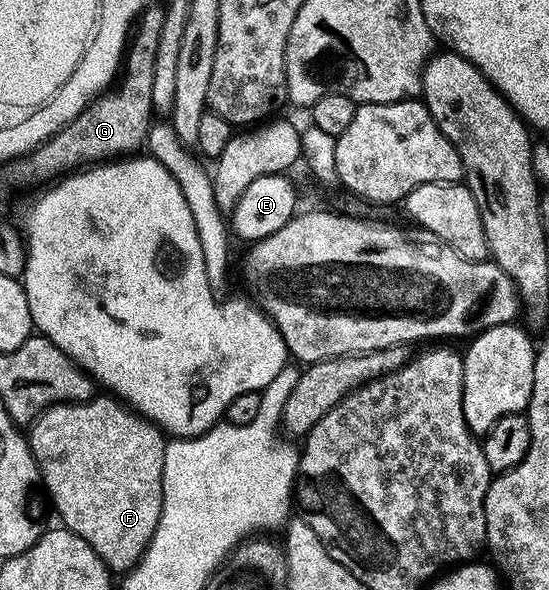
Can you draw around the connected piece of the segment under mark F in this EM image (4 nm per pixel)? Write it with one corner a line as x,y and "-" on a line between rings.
95,396
89,402
75,402
73,404
55,404
43,410
40,417
29,427
28,441
30,452
38,462
38,471
42,474
42,485
45,493
50,493
50,498
54,501
54,506
58,509
58,514
62,517
61,525
65,529
72,531
76,536
80,536
92,549
98,553
100,560
112,572
129,572
137,566
144,556
148,544
158,527
158,521
162,515
162,477
164,476
164,452
166,451
167,439
163,431
159,430
154,423
142,417
137,410
126,405
125,402
113,397

